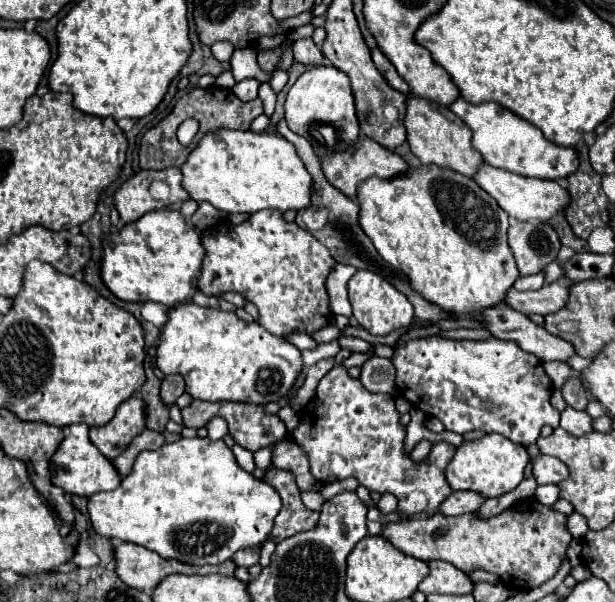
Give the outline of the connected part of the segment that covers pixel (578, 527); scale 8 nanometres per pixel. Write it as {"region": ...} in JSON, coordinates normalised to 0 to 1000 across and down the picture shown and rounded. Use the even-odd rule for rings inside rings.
{"region":[[[932,850],[932,854],[922,857],[919,874],[925,877],[922,884],[925,884],[932,894],[938,894],[938,897],[945,897],[945,890],[951,890],[951,884],[958,880],[958,877],[954,877],[954,864],[951,864],[945,854],[938,854],[938,850]]]}

